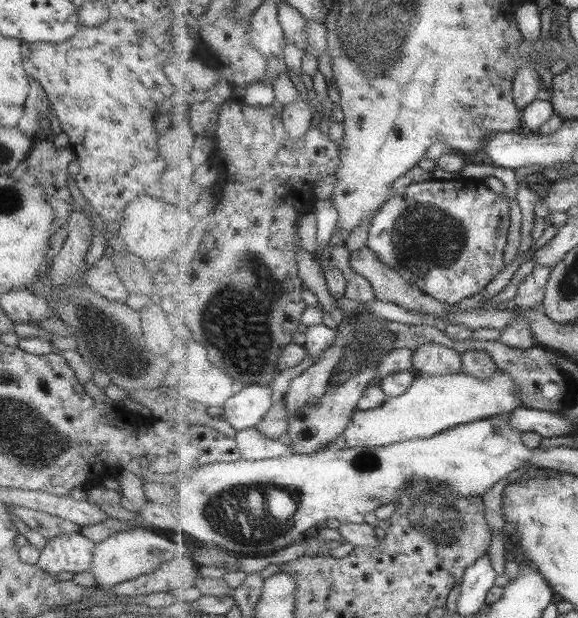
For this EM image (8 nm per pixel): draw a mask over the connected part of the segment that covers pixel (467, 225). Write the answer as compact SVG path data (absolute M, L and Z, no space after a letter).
M459 176L456 179L437 180L431 178L421 183L412 183L396 192L387 203L373 216L373 222L369 233L367 244L379 255L379 258L389 266L398 270L411 284L418 286L425 294L434 297L436 300L445 302L451 306L459 304L463 300L480 295L487 290L488 286L508 266L505 265L505 250L509 246L509 232L511 232L511 202L509 197L494 192L483 179L472 179Z

